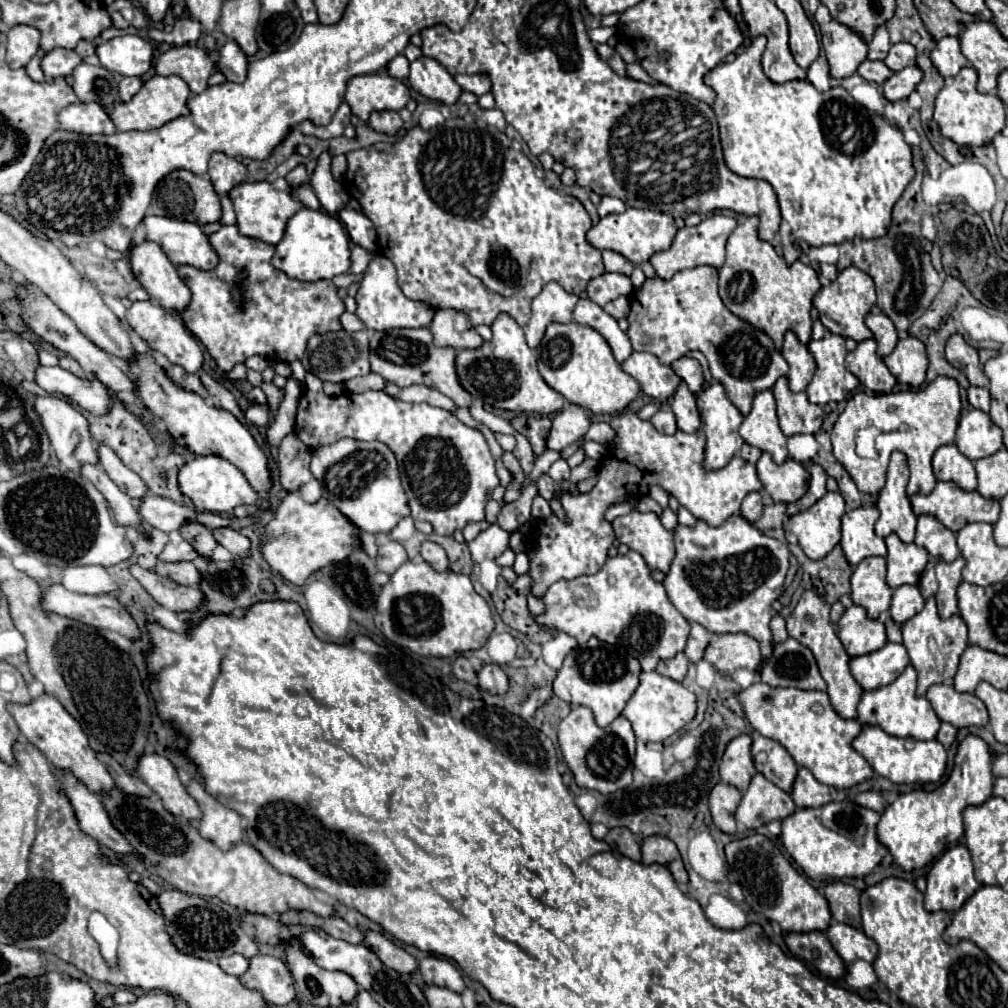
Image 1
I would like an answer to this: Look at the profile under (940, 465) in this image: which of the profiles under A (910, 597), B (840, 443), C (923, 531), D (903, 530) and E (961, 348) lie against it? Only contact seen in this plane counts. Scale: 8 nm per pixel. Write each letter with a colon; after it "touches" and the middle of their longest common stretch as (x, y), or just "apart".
A: apart
B: touches (933, 456)
C: apart
D: apart
E: apart

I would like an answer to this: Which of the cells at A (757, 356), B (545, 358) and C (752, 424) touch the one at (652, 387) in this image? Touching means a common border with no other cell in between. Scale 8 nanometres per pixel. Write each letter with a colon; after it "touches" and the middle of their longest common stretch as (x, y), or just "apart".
A: touches (653, 355)
B: touches (631, 377)
C: apart

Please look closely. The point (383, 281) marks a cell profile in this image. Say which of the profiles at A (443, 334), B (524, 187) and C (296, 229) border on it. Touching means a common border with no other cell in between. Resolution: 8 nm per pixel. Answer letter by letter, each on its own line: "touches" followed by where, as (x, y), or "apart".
A: touches (432, 319)
B: touches (399, 284)
C: touches (350, 258)

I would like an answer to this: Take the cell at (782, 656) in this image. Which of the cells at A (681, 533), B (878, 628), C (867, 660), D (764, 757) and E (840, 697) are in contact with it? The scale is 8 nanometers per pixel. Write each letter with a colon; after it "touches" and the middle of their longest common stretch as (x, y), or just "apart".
A: touches (770, 654)
B: apart
C: apart
D: apart
E: touches (814, 658)

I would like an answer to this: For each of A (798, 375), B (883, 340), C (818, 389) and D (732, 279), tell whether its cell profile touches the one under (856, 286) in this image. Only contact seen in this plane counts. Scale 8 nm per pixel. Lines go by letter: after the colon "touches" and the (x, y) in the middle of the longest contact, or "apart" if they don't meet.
A: apart
B: touches (865, 322)
C: touches (836, 333)
D: touches (814, 295)

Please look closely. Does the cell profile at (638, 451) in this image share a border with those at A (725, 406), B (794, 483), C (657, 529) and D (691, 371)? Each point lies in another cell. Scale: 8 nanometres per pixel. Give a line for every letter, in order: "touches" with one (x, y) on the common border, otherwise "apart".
A: touches (704, 455)
B: touches (758, 477)
C: touches (613, 529)
D: apart

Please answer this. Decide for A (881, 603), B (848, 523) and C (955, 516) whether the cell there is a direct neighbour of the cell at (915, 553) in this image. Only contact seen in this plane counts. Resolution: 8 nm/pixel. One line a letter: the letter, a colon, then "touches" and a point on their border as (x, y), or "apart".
A: touches (886, 574)
B: touches (886, 547)
C: apart

